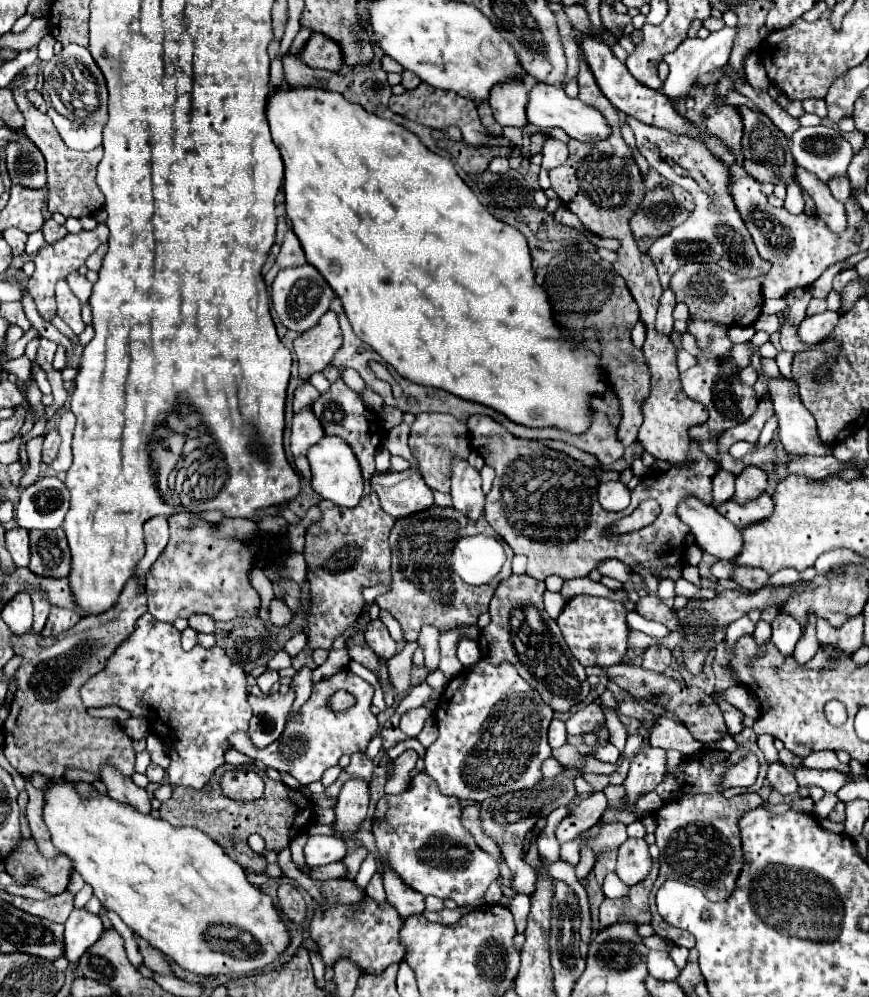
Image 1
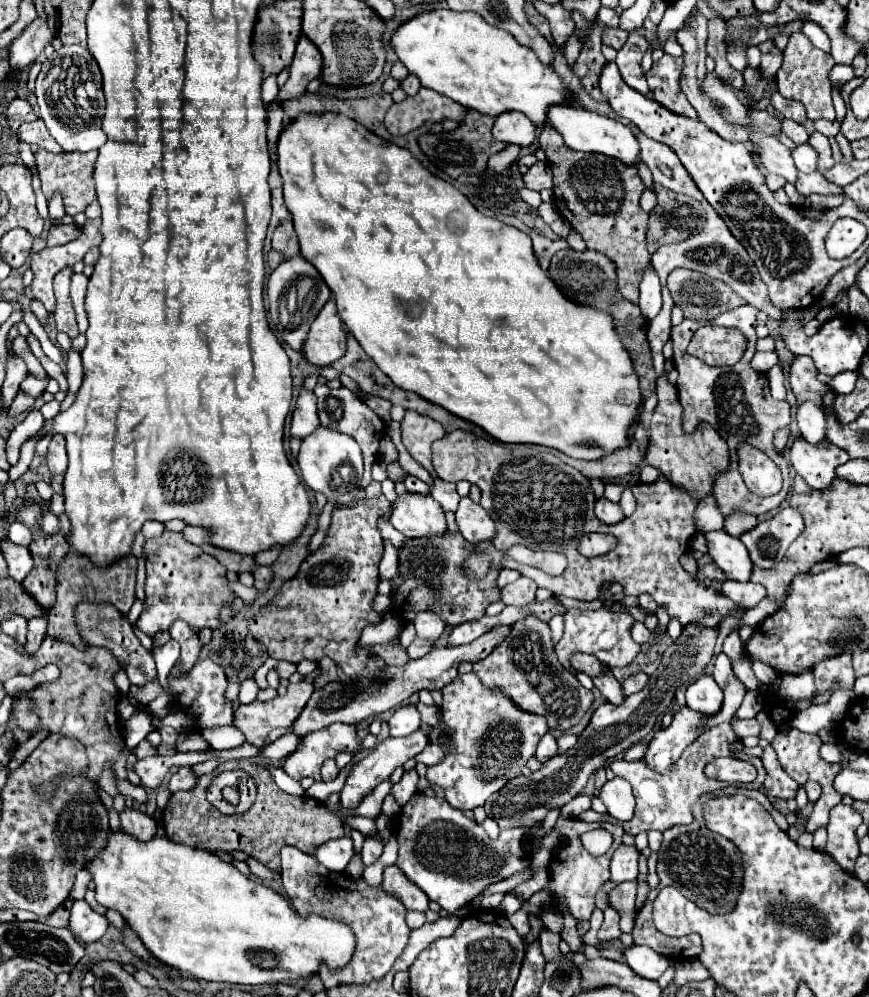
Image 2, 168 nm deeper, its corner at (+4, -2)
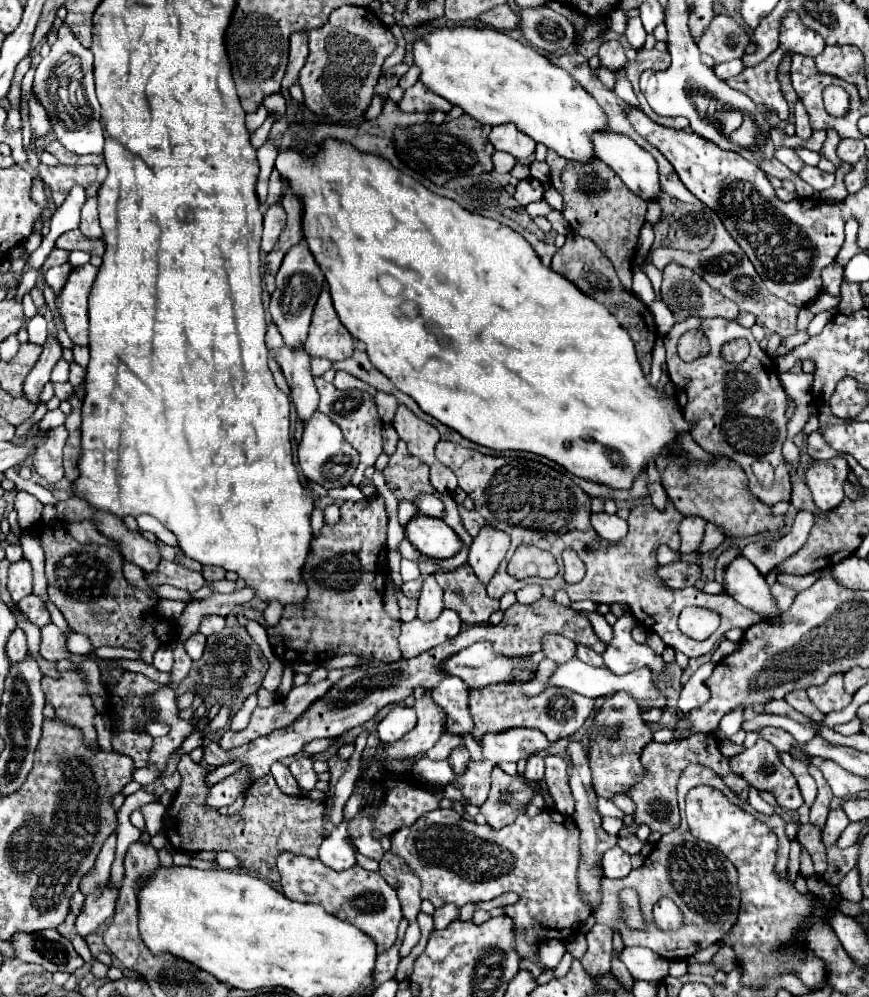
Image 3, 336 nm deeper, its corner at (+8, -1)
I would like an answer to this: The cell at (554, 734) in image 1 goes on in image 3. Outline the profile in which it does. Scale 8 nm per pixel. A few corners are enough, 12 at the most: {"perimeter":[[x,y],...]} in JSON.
{"perimeter":[[540,752],[528,758],[524,776],[544,778],[544,756]]}

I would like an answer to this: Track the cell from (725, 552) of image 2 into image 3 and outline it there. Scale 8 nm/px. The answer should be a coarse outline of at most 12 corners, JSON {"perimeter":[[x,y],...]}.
{"perimeter":[[738,554],[724,570],[724,588],[764,620],[780,612],[760,572]]}

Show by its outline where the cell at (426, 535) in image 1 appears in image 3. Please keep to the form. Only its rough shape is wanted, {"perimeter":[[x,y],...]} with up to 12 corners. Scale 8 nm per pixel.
{"perimeter":[[468,564],[438,568],[444,606],[464,624],[486,624],[500,602]]}

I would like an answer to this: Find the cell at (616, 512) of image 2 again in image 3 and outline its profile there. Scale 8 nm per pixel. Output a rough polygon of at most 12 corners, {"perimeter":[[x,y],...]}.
{"perimeter":[[608,512],[592,514],[592,526],[610,542],[624,538],[626,520]]}

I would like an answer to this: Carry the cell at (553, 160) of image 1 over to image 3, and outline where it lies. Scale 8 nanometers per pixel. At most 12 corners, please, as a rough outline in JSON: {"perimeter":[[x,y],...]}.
{"perimeter":[[536,178],[518,182],[514,198],[526,206],[544,194]]}

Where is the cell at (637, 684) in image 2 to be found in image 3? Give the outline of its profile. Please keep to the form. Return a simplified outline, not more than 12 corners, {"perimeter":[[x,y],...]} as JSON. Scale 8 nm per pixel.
{"perimeter":[[616,692],[594,718],[590,770],[598,796],[642,776],[652,732],[632,694]]}

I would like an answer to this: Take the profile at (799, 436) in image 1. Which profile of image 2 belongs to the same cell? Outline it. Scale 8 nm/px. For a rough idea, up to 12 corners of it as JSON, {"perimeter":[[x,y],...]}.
{"perimeter":[[836,445],[790,447],[794,471],[814,489],[828,489],[848,453]]}

